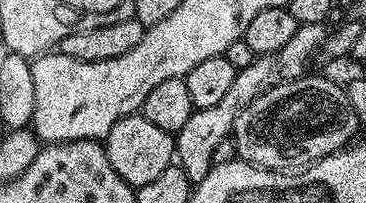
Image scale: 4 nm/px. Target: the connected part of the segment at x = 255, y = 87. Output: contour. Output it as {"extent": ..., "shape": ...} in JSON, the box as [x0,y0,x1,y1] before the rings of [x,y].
{"extent":[175,23,326,184],"shape":[[[320,23],[300,24],[291,41],[283,45],[283,49],[275,49],[275,53],[258,55],[253,58],[251,65],[247,65],[247,69],[239,69],[235,82],[227,88],[227,94],[216,105],[193,110],[191,117],[187,117],[187,122],[183,124],[183,129],[175,132],[175,163],[183,169],[183,173],[187,173],[190,184],[201,183],[203,177],[207,177],[209,170],[215,166],[213,157],[219,141],[232,136],[239,113],[243,113],[243,109],[247,109],[247,105],[251,105],[255,97],[275,89],[275,85],[287,85],[296,79],[305,78],[310,70],[309,62],[312,61],[313,54],[316,51],[318,54],[324,48],[326,34],[326,28]]]}

